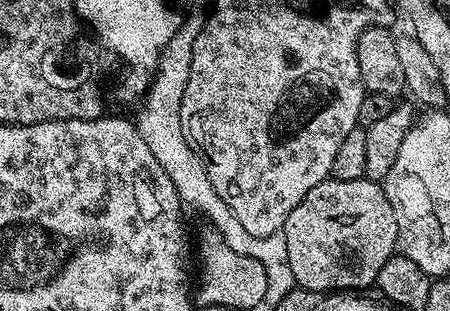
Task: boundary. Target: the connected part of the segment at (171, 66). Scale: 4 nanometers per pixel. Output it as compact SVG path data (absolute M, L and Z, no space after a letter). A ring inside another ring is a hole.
M191 19L185 20L179 31L166 43L166 47L161 51L160 56L156 59L156 68L152 74L152 82L148 85L148 92L143 94L144 110L140 113L140 121L135 122L135 127L142 135L146 147L150 147L150 155L162 163L166 175L170 175L170 183L178 191L181 202L192 209L197 209L200 213L205 213L209 217L211 228L218 230L222 239L238 251L238 255L258 259L270 279L276 277L291 278L290 259L286 259L286 239L283 232L275 233L269 237L255 237L238 223L234 211L222 203L222 199L210 187L210 179L206 175L206 167L200 161L200 157L192 150L192 144L186 139L182 131L182 91L186 91L186 79L190 79L190 67L187 63L180 65L180 57L183 59L191 58L192 44L198 32L197 22Z

